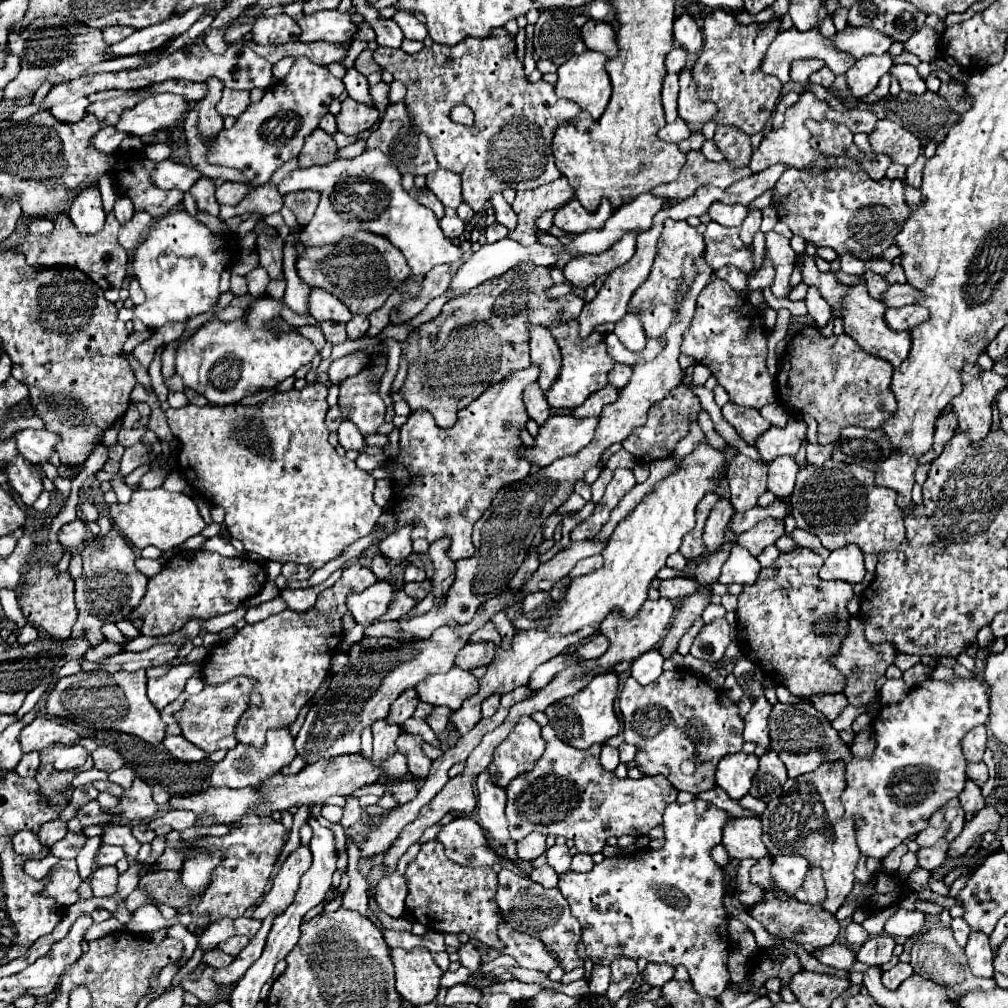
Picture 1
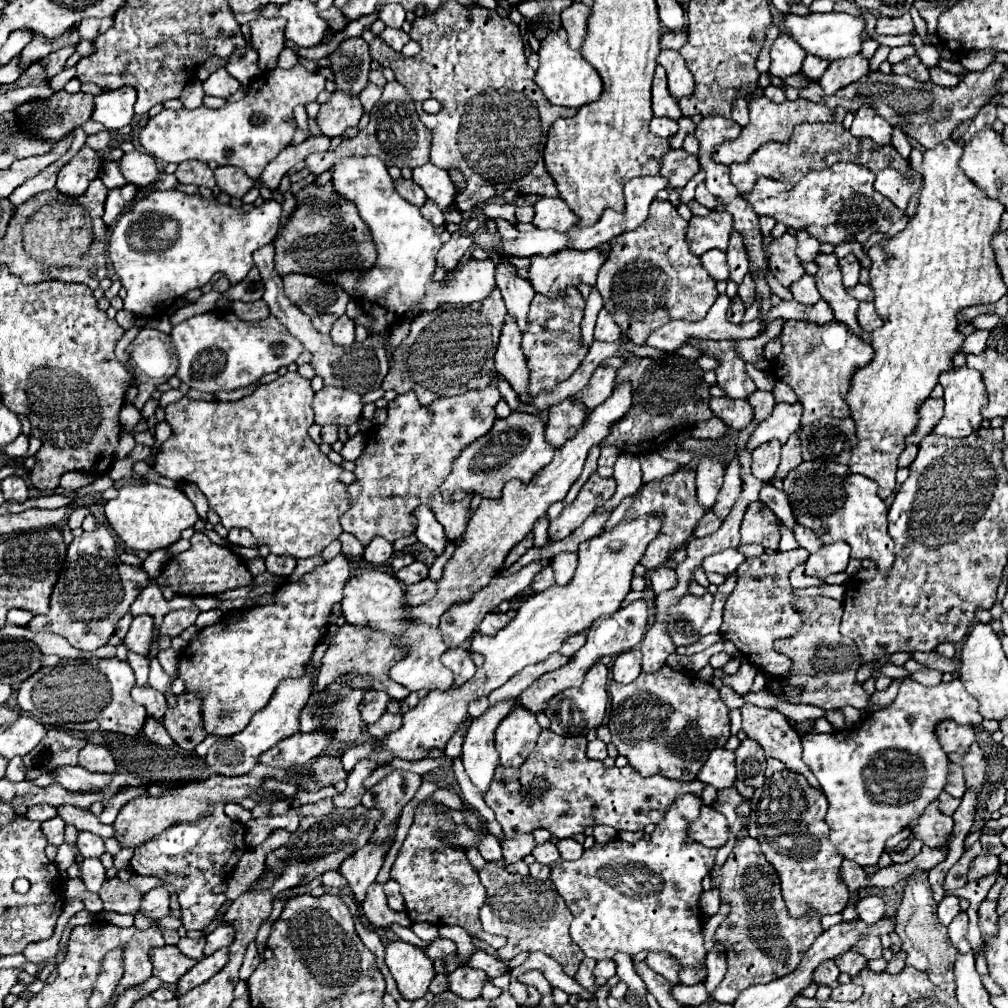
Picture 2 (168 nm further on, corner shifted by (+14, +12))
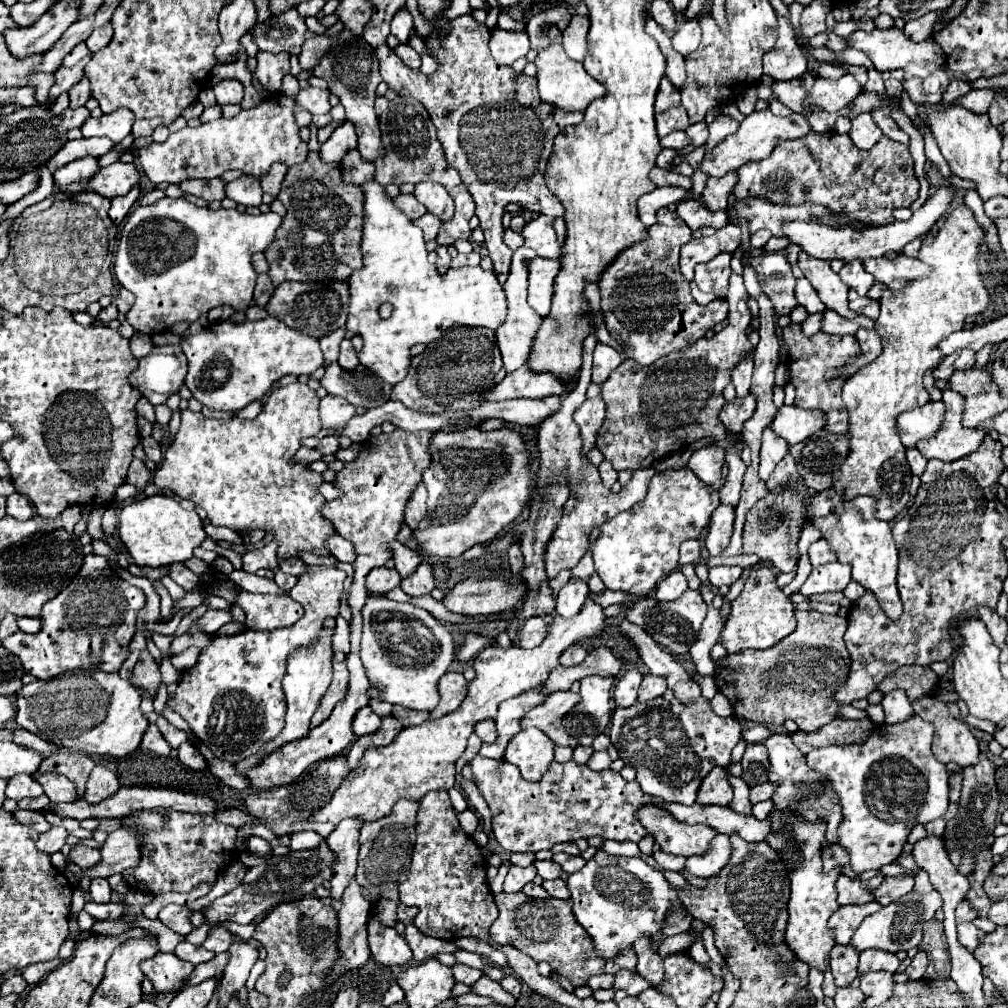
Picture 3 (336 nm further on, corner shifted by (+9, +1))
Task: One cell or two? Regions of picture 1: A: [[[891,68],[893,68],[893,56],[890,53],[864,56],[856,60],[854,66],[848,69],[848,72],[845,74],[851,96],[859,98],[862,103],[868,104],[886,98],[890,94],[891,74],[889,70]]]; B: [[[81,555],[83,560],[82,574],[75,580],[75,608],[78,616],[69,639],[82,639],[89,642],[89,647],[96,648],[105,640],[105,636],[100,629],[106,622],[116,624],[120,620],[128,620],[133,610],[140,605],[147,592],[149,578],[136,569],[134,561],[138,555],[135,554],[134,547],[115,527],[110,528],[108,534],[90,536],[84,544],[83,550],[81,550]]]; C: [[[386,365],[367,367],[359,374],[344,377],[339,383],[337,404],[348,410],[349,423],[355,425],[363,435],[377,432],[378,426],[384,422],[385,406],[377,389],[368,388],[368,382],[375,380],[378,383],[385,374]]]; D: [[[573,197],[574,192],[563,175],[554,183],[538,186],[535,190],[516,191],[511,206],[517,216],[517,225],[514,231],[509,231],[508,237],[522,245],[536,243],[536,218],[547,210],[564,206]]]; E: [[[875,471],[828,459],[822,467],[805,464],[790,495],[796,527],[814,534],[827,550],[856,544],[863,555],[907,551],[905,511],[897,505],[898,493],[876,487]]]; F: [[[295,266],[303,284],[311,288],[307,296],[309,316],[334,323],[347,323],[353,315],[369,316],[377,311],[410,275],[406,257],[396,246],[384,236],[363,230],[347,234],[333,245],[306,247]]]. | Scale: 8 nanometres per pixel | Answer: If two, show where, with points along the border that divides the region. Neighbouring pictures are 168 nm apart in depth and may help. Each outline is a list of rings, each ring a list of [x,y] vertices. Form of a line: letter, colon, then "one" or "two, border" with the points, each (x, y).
A: two, border (888, 72), (867, 94), (859, 98)
B: one
C: one
D: one
E: one
F: two, border (311, 289), (320, 287), (323, 290), (329, 291), (349, 309), (352, 315)

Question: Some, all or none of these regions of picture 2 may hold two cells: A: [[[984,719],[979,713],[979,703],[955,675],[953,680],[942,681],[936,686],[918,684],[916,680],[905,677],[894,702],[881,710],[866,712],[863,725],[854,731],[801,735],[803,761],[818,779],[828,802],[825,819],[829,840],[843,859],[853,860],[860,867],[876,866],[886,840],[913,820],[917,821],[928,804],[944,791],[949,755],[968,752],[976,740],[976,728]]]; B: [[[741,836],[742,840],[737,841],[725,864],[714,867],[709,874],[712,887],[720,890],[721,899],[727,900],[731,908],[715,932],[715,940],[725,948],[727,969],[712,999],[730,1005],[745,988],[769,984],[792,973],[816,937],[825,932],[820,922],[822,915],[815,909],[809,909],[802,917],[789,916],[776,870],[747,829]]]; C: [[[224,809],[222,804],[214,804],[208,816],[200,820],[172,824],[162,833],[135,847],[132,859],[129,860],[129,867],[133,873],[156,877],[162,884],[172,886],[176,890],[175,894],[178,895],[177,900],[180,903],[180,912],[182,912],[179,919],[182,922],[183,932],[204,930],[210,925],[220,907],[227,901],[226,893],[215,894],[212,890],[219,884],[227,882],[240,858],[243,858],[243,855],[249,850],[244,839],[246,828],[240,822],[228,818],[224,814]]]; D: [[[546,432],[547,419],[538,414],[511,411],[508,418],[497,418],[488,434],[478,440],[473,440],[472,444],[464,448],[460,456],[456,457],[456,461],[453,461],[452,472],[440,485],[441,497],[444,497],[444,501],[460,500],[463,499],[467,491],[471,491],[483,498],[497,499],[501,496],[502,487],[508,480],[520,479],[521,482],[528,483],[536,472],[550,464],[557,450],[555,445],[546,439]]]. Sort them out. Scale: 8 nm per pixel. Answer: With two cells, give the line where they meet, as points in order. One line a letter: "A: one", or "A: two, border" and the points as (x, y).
A: two, border (976, 727), (969, 722), (944, 719), (935, 728), (935, 735), (939, 746), (948, 755)
B: one
C: one
D: one

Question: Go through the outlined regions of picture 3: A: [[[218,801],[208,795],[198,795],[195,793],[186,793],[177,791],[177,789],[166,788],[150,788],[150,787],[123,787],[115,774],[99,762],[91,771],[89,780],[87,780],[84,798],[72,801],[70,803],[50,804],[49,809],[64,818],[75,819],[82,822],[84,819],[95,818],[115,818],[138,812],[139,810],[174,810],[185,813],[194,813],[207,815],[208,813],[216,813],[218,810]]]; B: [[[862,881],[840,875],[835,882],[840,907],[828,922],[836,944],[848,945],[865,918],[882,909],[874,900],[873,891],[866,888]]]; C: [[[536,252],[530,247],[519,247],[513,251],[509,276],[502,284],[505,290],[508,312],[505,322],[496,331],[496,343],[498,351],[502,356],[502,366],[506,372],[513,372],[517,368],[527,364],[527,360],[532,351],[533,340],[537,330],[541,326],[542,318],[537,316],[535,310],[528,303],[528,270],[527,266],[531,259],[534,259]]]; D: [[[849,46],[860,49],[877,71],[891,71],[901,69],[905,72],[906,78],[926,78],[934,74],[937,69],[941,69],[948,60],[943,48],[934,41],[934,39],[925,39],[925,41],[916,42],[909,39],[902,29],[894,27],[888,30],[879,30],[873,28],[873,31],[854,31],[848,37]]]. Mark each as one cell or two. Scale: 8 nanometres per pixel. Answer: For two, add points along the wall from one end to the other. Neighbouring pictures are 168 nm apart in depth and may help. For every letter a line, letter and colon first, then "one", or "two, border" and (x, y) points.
A: two, border (120, 788), (97, 803), (90, 803), (83, 798)
B: two, border (874, 900), (861, 904), (840, 906)
C: one
D: one

